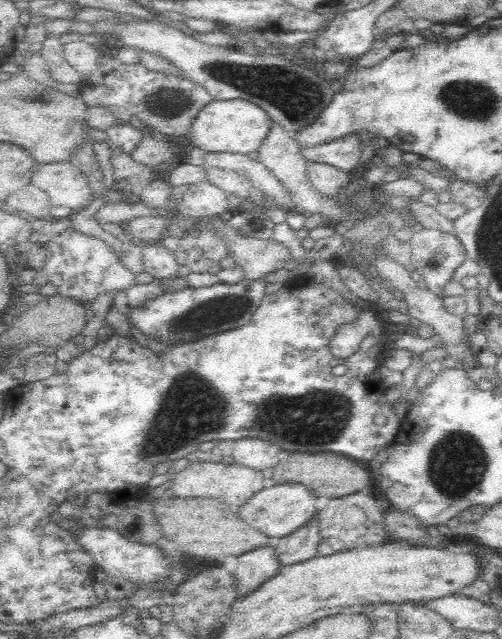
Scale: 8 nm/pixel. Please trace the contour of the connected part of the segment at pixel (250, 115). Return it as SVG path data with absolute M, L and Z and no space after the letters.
M240 99L234 101L210 101L210 104L204 106L204 108L196 114L196 118L194 118L194 122L192 122L190 126L190 132L188 132L187 137L191 148L196 147L206 154L256 154L259 151L260 144L262 144L262 141L266 138L266 134L268 134L270 120L271 118L266 114L266 111L262 110L260 106L253 102Z

